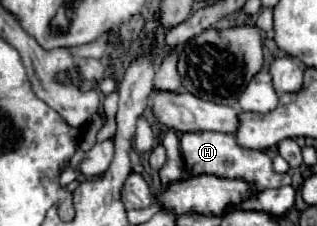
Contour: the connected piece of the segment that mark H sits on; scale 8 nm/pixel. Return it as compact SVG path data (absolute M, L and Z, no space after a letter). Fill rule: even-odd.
M189 132L181 136L181 154L185 160L185 168L189 176L201 176L201 174L213 174L219 178L239 178L249 182L257 192L279 188L285 184L291 184L289 174L277 174L271 168L271 158L265 152L241 148L237 150L237 140L231 134L219 134L219 132Z

